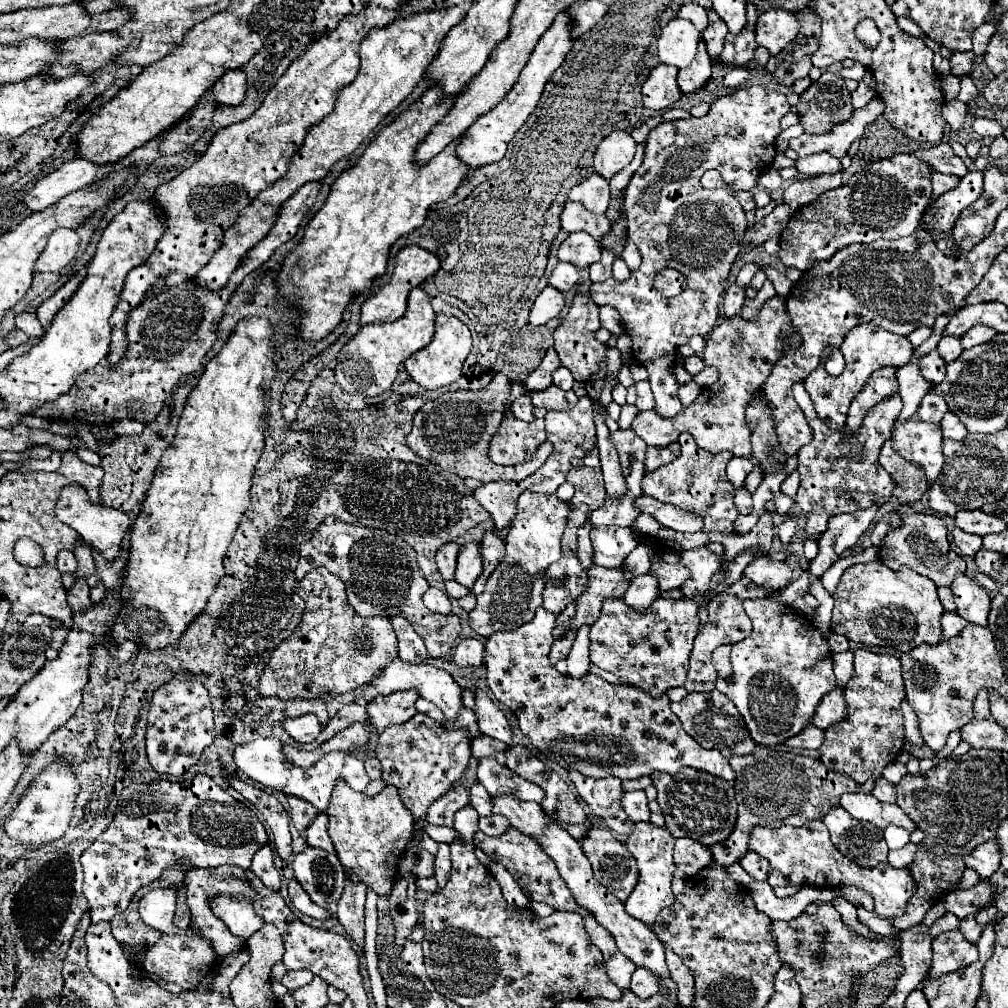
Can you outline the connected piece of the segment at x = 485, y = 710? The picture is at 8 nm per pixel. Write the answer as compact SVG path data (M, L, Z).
M475 690L475 702L477 702L475 716L479 720L481 734L487 734L505 744L511 744L513 730L505 718L505 714L493 704L493 700L483 690Z

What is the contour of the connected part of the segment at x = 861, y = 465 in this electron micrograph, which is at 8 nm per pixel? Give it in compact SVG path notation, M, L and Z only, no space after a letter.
M803 382L795 384L793 398L797 400L799 408L803 410L811 430L813 430L813 442L807 448L799 450L799 466L797 472L801 476L799 492L797 492L797 506L807 516L805 524L805 536L819 540L819 536L827 530L827 520L835 514L843 512L855 512L859 508L869 508L873 500L877 498L889 498L893 490L891 476L879 464L879 450L883 442L891 436L891 424L897 418L897 414L903 408L901 396L895 394L879 404L875 404L863 418L863 424L855 432L847 432L847 428L831 430L827 428L819 416L815 414L811 400L807 396L807 390L803 388Z

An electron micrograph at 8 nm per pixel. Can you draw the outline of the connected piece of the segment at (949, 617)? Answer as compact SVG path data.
M943 612L941 616L941 640L949 640L957 636L969 622L963 620L957 612Z

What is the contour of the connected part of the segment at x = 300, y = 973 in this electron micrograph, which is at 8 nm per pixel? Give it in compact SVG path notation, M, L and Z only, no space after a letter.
M291 970L291 972L287 972L287 974L283 976L281 984L283 984L289 992L293 992L295 988L301 988L301 986L309 984L311 980L313 980L313 972L309 972L309 970Z

